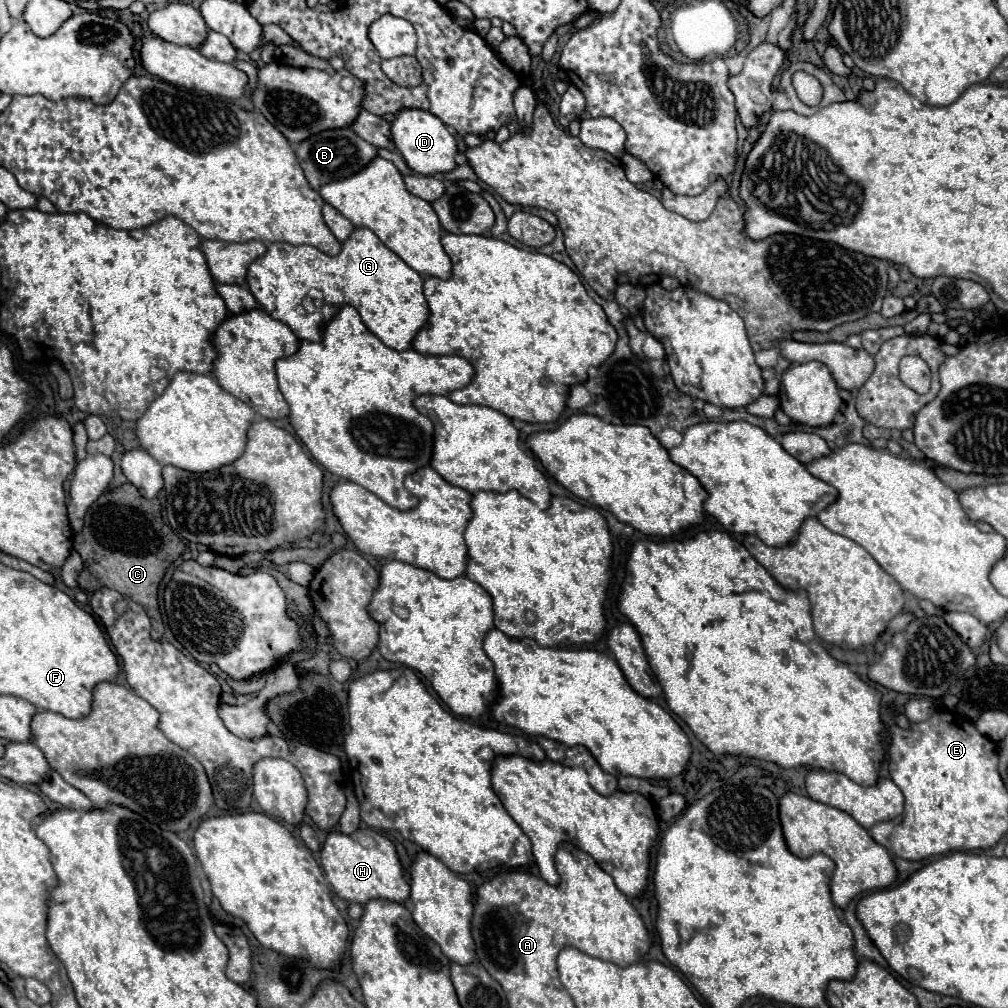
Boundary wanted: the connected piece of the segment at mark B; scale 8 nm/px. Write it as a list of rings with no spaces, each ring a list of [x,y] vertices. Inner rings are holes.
[[[333,128],[313,134],[307,140],[295,144],[295,156],[305,172],[309,186],[313,190],[319,190],[327,182],[341,180],[359,172],[363,166],[367,166],[367,162],[371,162],[371,158],[377,156],[377,148],[359,138],[351,128]]]

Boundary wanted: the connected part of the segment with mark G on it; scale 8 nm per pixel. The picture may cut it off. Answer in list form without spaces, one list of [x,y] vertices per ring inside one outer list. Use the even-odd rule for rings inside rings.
[[[355,228],[353,232],[351,232],[351,236],[343,242],[343,246],[341,246],[341,252],[337,254],[337,256],[327,256],[327,254],[323,254],[321,250],[317,250],[317,248],[313,248],[313,246],[291,246],[291,244],[287,244],[287,242],[271,242],[269,246],[267,246],[267,252],[263,254],[263,256],[259,256],[251,266],[249,266],[249,270],[247,270],[247,288],[251,290],[251,294],[255,296],[255,300],[259,302],[259,306],[267,312],[267,314],[271,314],[275,320],[279,320],[279,322],[283,322],[283,324],[287,324],[293,332],[295,332],[295,336],[299,338],[299,340],[311,340],[311,342],[317,342],[319,338],[321,338],[321,332],[323,332],[323,326],[337,314],[337,310],[343,306],[343,304],[351,304],[353,308],[357,308],[359,310],[359,314],[361,314],[361,320],[363,320],[363,324],[385,344],[385,346],[389,346],[389,348],[393,348],[393,350],[407,350],[407,348],[411,348],[411,340],[413,340],[413,336],[419,332],[419,328],[421,328],[421,324],[425,324],[425,320],[429,318],[429,308],[427,308],[427,300],[423,298],[423,280],[421,280],[421,276],[419,276],[419,272],[415,272],[413,268],[409,268],[395,252],[391,252],[369,228]],[[313,290],[317,290],[319,294],[317,296],[313,296],[311,292]]]

